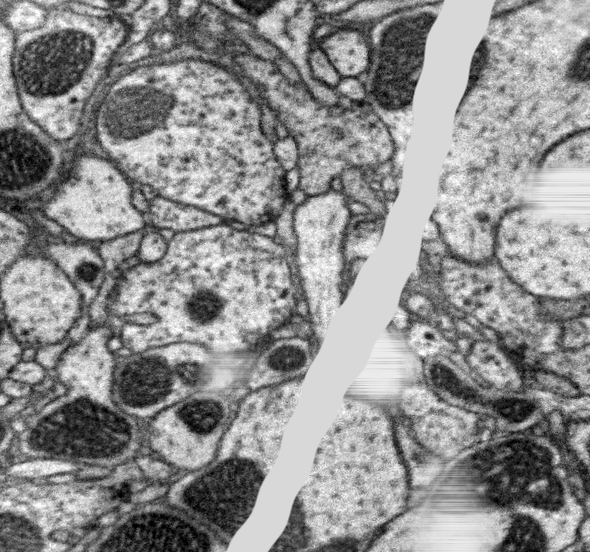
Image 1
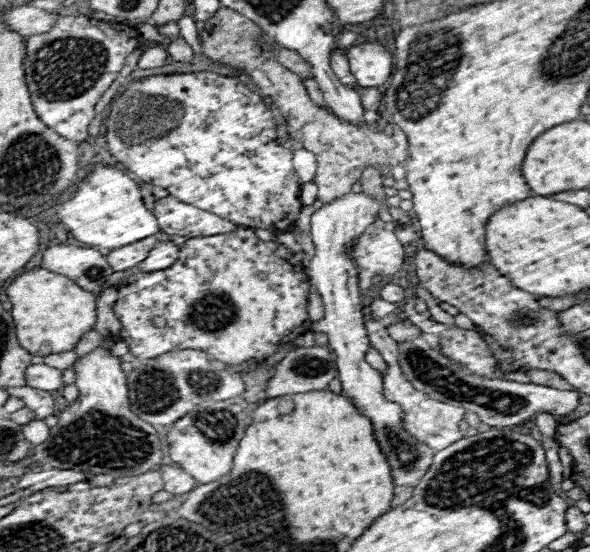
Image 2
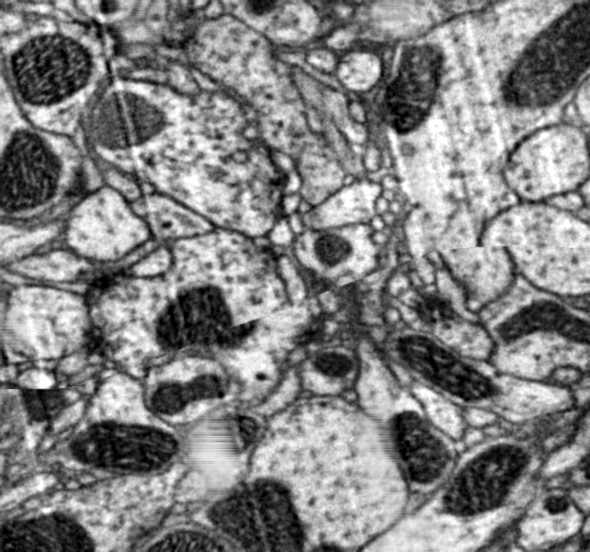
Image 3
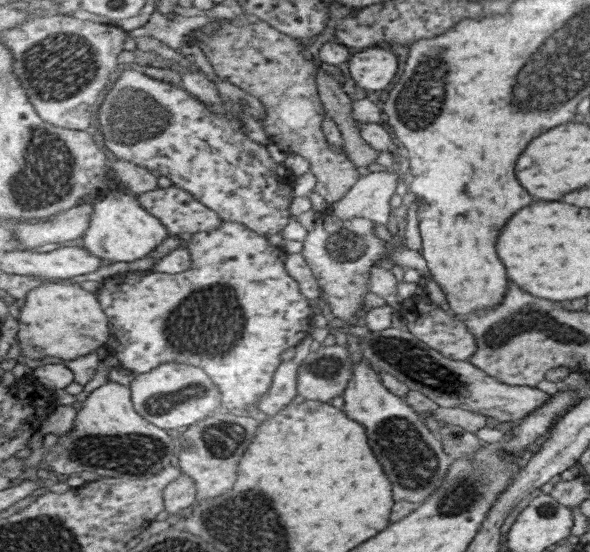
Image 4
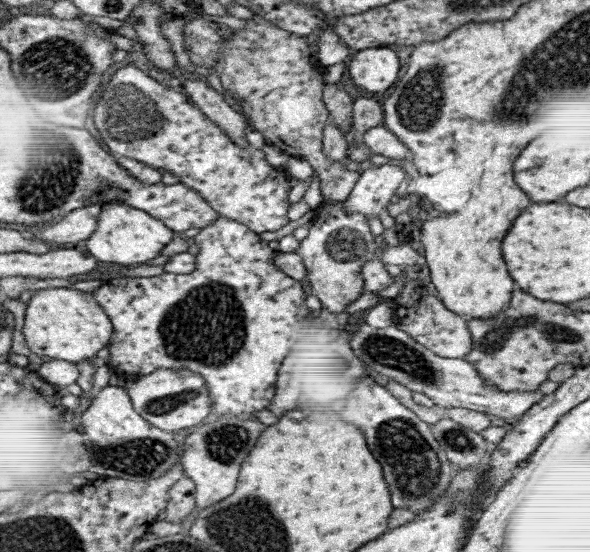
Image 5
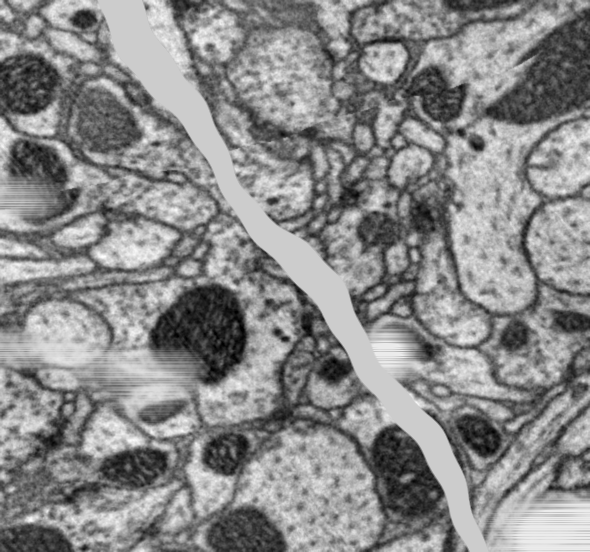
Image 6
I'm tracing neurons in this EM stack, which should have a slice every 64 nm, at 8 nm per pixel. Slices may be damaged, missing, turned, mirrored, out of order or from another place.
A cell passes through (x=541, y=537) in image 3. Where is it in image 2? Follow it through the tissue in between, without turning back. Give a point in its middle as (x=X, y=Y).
(x=489, y=499)

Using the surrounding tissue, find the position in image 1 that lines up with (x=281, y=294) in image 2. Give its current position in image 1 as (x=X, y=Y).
(x=266, y=287)

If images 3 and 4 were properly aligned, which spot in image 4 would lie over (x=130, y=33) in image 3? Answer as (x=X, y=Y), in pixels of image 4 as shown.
(x=143, y=30)

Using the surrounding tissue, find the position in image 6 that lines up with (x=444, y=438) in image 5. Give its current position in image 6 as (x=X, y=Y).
(x=463, y=429)

